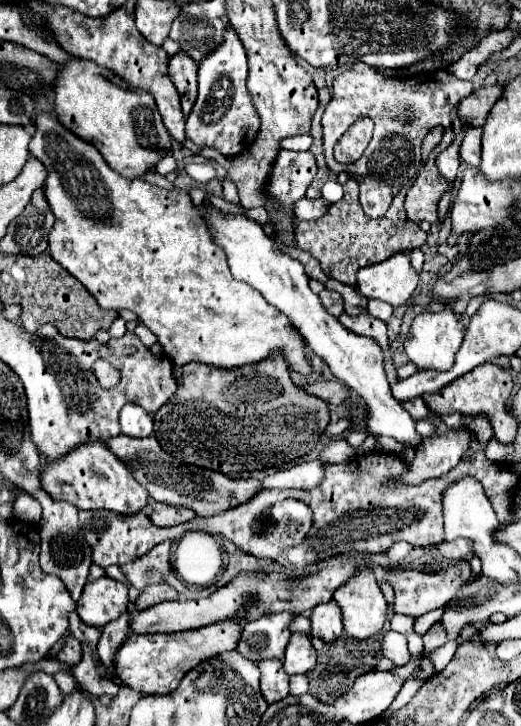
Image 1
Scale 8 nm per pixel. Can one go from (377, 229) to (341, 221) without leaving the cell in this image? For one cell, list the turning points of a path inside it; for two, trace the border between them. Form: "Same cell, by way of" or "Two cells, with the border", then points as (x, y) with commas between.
Same cell, by way of (347, 223)

